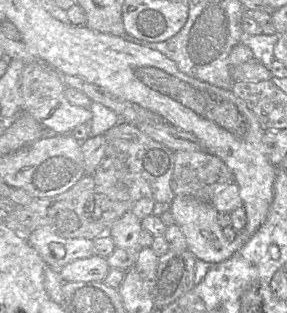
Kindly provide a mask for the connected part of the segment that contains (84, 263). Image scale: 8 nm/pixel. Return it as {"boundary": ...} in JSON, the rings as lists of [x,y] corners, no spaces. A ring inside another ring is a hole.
{"boundary":[[[93,255],[71,261],[61,269],[59,274],[66,282],[100,282],[105,279],[109,270],[106,258]]]}

